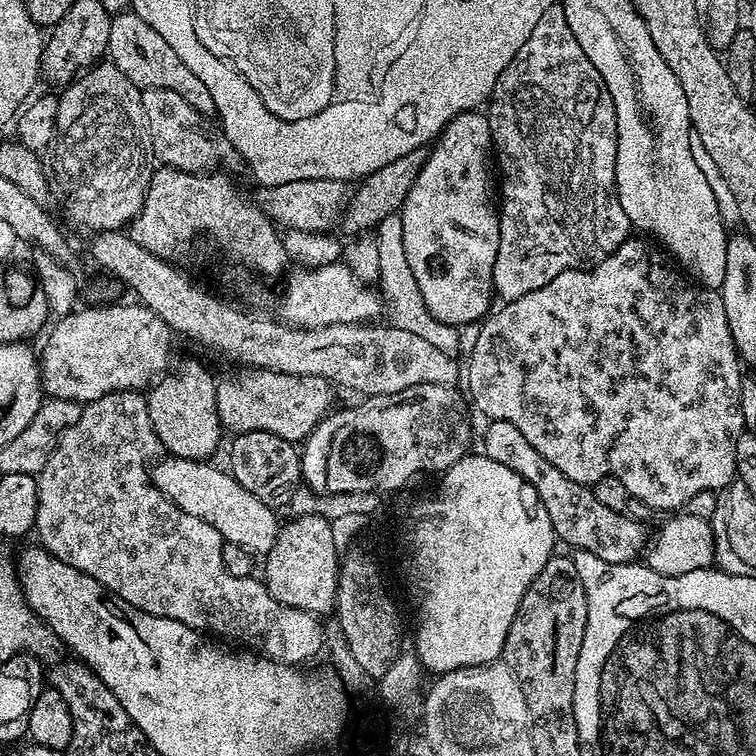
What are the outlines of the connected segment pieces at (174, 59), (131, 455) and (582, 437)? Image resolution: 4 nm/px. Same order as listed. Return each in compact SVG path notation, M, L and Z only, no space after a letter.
M125 10L113 15L106 56L115 68L122 70L122 74L130 78L130 82L134 82L136 88L174 90L174 94L186 98L186 102L190 102L190 106L194 106L194 110L198 110L201 116L208 118L215 113L216 107L214 98L210 98L210 90L202 86L202 82L191 70L186 70L186 65L179 60L178 54L174 54L170 45L151 26L146 26L146 22L142 22L136 12Z
M139 391L111 392L97 400L87 401L81 407L78 422L74 422L74 426L70 426L61 434L56 449L50 454L48 465L36 476L38 518L34 532L35 535L40 535L39 547L45 548L54 558L82 570L82 574L90 574L90 578L97 580L108 592L113 592L115 596L130 602L130 606L134 606L146 614L174 618L174 622L182 622L186 626L195 628L201 634L211 634L216 638L229 636L230 639L237 640L237 642L232 641L237 645L247 646L259 653L261 657L277 660L280 664L298 666L304 662L302 660L308 660L311 656L318 655L320 647L324 644L324 628L316 621L319 619L311 612L278 602L278 598L274 598L270 594L268 585L264 583L263 579L257 578L255 575L246 578L234 578L230 575L222 558L222 550L226 542L218 534L218 530L214 530L214 526L210 526L210 522L206 522L202 518L194 518L194 514L186 514L181 508L171 504L163 493L159 492L155 486L150 465L161 455L161 452L160 439L158 434L154 434L154 426L150 422L148 401Z
M629 238L601 264L594 264L587 270L575 268L563 272L546 286L530 290L530 294L522 294L522 298L517 300L501 303L501 308L497 307L475 329L476 341L468 356L468 368L466 364L467 395L470 397L471 407L473 404L484 415L485 421L505 420L510 422L510 426L518 426L518 430L522 430L526 437L526 442L530 442L530 446L534 446L534 450L538 450L538 454L542 454L542 458L546 458L550 466L558 466L558 470L562 470L566 478L591 486L602 478L613 476L618 478L618 482L622 482L622 486L626 486L632 499L642 501L650 510L661 508L664 514L668 514L687 506L694 494L719 493L737 479L736 447L738 438L746 430L740 405L742 361L736 353L734 338L730 334L730 322L726 322L726 306L722 306L719 291L693 282L683 271L677 270L671 263L668 265L651 248L653 245L648 244Z

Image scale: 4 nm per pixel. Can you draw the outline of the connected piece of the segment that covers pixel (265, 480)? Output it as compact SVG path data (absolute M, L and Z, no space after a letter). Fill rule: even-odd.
M266 430L242 432L231 437L232 449L228 452L227 471L254 498L266 502L273 510L281 510L296 496L296 491L302 488L300 475L301 449L286 438L278 438L278 434L270 434Z

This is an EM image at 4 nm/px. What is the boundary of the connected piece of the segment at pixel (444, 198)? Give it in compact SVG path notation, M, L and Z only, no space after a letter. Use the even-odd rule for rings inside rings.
M476 110L460 112L436 137L399 211L406 259L422 292L425 308L439 323L453 326L475 325L483 321L489 315L494 301L492 275L494 258L498 258L500 217L498 200L494 195L494 172L488 169L488 160L490 164L494 156L492 135L487 115L480 113L479 116L478 113Z

